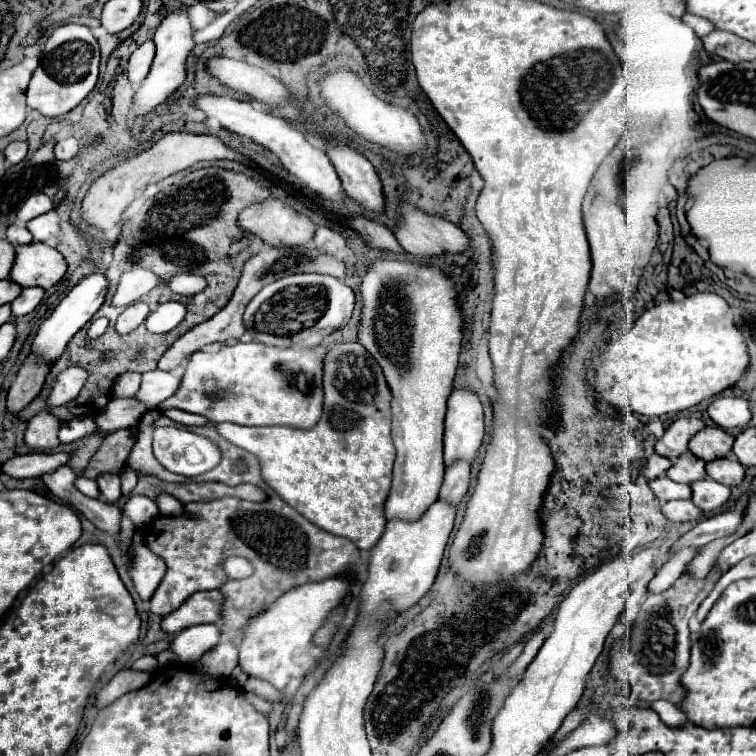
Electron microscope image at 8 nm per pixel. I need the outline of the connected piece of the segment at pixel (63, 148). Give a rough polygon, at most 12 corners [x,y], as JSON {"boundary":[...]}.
{"boundary":[[73,137],[55,143],[55,159],[69,161],[79,151]]}

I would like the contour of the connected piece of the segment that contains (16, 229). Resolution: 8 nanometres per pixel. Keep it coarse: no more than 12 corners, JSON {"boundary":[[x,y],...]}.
{"boundary":[[19,225],[7,229],[7,241],[11,245],[27,245],[33,235]]}

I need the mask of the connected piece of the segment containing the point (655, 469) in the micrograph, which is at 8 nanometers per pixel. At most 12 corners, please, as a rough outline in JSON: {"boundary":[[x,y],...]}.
{"boundary":[[653,453],[645,463],[643,475],[659,479],[673,463]]}

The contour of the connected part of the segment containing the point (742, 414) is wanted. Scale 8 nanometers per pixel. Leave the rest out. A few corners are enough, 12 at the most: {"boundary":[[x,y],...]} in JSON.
{"boundary":[[717,397],[707,413],[721,429],[745,429],[749,401]]}

